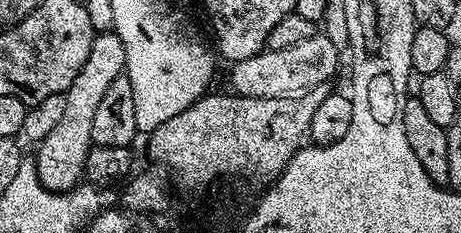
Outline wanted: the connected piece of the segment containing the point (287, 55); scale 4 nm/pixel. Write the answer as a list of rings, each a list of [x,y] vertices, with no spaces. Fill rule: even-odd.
[[[324,35],[303,39],[303,43],[295,43],[295,47],[266,47],[260,53],[251,55],[251,59],[243,59],[232,66],[231,89],[239,97],[291,99],[295,95],[303,95],[303,91],[311,91],[311,87],[332,82],[332,77],[337,73],[337,57],[339,51],[335,44]]]

